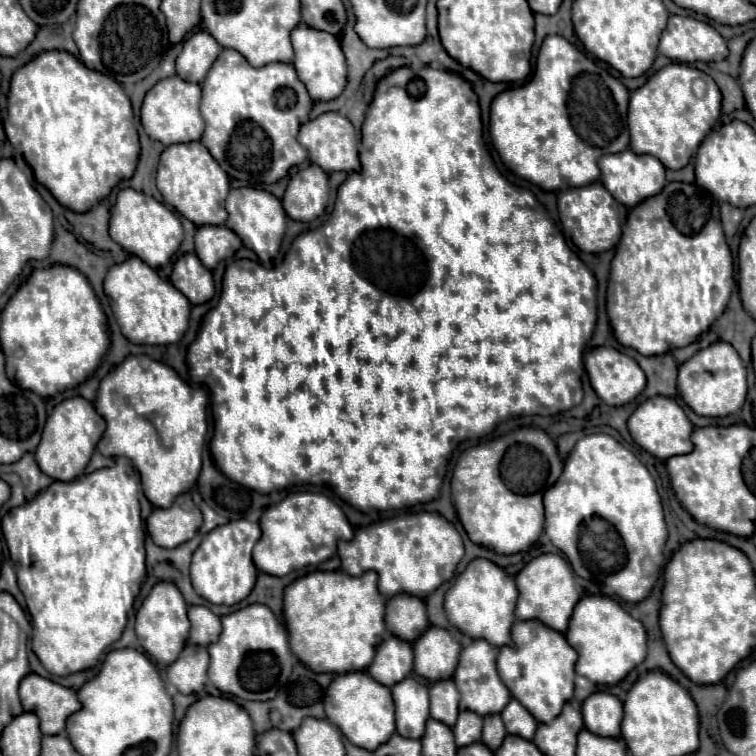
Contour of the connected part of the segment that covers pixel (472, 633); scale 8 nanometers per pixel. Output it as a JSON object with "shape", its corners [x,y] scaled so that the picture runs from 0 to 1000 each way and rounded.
{"shape":[[[626,739],[618,753],[604,761],[599,776],[589,787],[591,819],[615,840],[626,845],[644,845],[652,856],[676,851],[676,827],[681,821],[684,776],[681,766],[673,763],[663,750],[644,739]]]}

